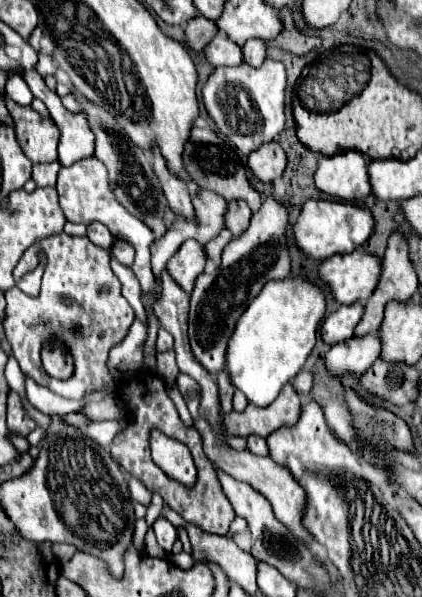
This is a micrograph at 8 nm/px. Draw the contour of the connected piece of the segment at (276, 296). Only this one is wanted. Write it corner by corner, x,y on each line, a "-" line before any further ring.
303,276
285,278
281,282
269,282
261,290
261,294
249,304
249,308
237,320
235,332
227,342
227,356
225,356
225,372
231,378
231,384
241,390
249,402
255,406
269,406
281,388
291,382
299,370
303,368
307,356
311,354
315,340
317,340
317,326
325,314
325,298
319,284
307,282

